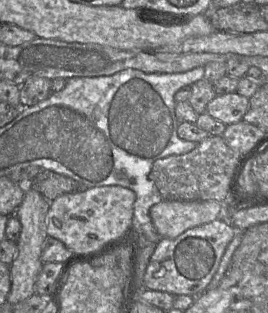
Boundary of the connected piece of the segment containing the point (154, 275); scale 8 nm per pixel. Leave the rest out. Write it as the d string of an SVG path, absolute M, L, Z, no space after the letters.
M228 219L190 228L174 239L161 238L151 255L143 278L143 288L163 291L172 295L197 297L210 288L221 259L237 229Z

